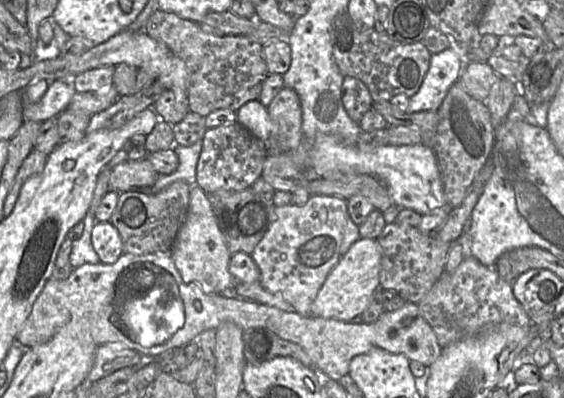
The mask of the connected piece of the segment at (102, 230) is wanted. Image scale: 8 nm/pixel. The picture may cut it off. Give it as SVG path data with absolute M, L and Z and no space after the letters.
M97 221L91 232L91 242L101 263L113 264L124 254L120 234L110 221Z

